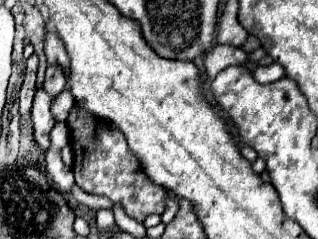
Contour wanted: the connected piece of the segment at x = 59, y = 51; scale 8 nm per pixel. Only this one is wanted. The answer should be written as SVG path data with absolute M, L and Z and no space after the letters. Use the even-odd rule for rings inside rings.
M48 32L46 34L46 44L44 44L44 50L46 50L46 58L48 58L48 64L56 64L64 70L66 78L68 78L68 72L70 72L70 58L66 54L66 48L62 44L62 40L54 34L54 32Z

